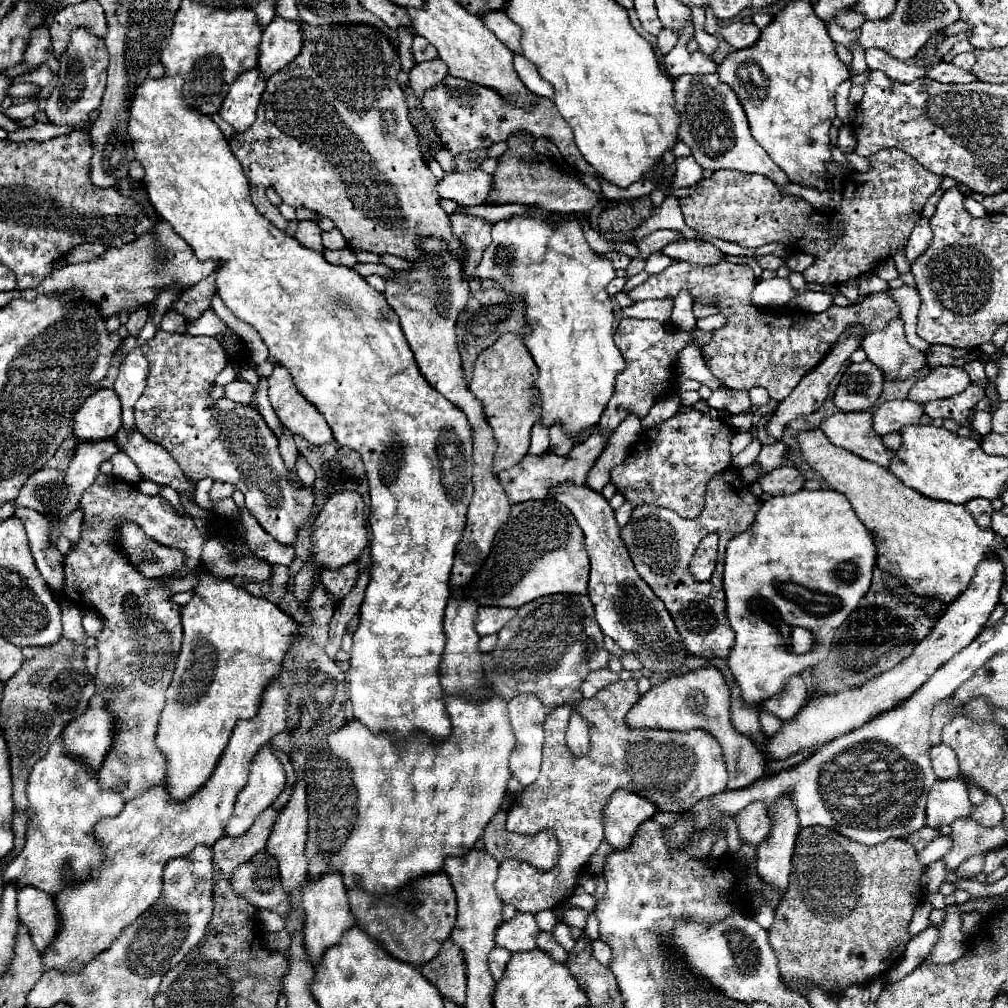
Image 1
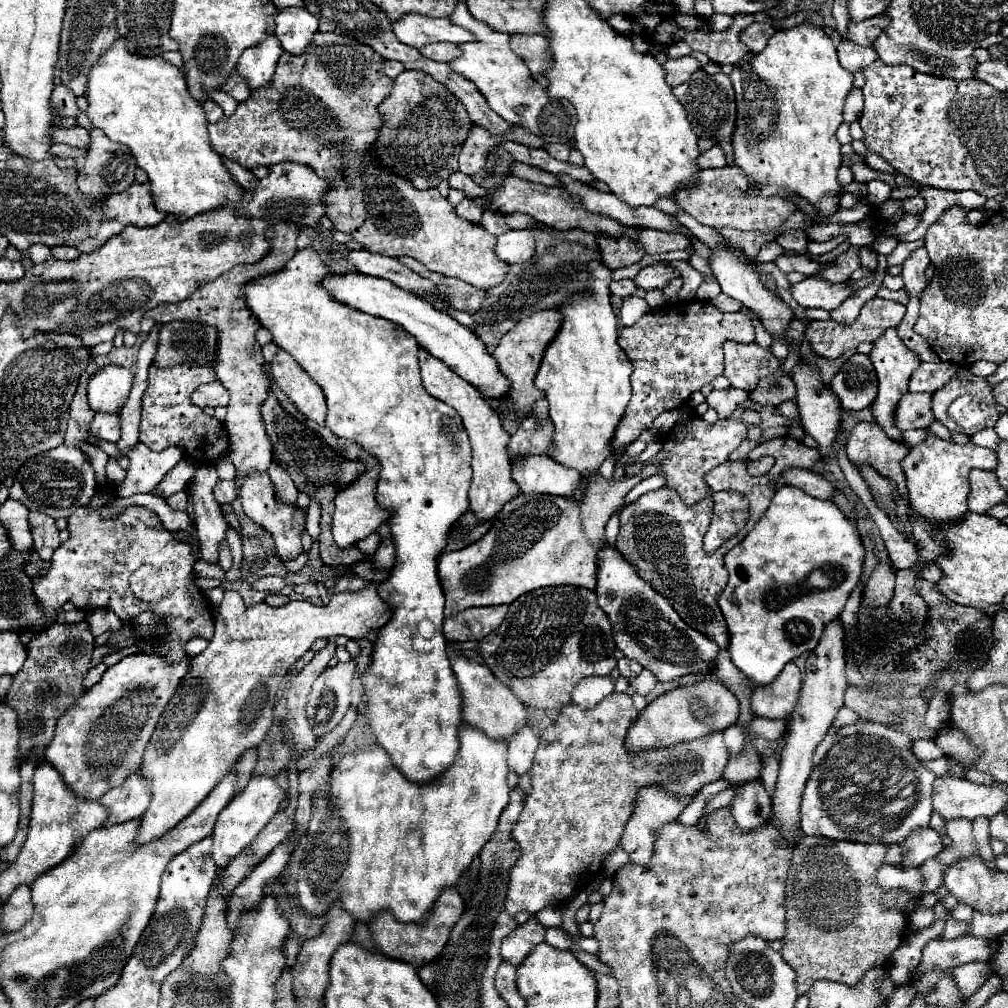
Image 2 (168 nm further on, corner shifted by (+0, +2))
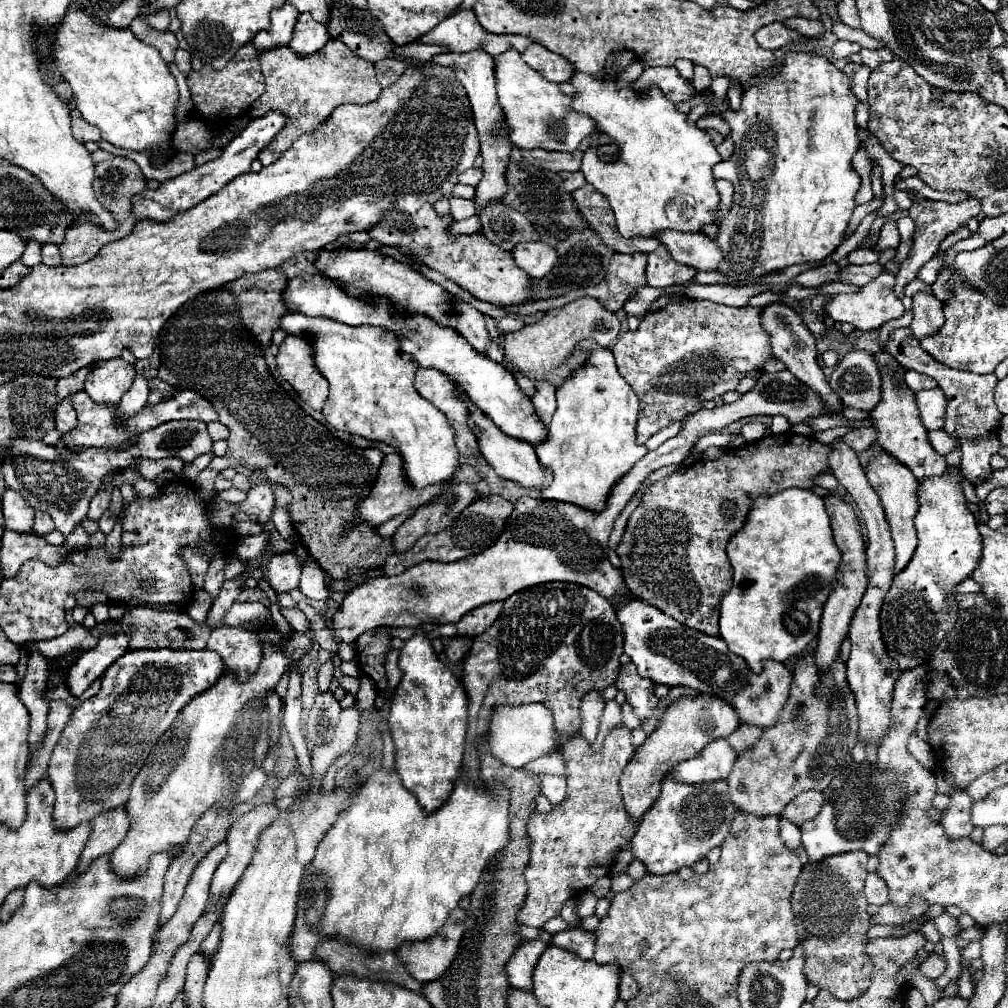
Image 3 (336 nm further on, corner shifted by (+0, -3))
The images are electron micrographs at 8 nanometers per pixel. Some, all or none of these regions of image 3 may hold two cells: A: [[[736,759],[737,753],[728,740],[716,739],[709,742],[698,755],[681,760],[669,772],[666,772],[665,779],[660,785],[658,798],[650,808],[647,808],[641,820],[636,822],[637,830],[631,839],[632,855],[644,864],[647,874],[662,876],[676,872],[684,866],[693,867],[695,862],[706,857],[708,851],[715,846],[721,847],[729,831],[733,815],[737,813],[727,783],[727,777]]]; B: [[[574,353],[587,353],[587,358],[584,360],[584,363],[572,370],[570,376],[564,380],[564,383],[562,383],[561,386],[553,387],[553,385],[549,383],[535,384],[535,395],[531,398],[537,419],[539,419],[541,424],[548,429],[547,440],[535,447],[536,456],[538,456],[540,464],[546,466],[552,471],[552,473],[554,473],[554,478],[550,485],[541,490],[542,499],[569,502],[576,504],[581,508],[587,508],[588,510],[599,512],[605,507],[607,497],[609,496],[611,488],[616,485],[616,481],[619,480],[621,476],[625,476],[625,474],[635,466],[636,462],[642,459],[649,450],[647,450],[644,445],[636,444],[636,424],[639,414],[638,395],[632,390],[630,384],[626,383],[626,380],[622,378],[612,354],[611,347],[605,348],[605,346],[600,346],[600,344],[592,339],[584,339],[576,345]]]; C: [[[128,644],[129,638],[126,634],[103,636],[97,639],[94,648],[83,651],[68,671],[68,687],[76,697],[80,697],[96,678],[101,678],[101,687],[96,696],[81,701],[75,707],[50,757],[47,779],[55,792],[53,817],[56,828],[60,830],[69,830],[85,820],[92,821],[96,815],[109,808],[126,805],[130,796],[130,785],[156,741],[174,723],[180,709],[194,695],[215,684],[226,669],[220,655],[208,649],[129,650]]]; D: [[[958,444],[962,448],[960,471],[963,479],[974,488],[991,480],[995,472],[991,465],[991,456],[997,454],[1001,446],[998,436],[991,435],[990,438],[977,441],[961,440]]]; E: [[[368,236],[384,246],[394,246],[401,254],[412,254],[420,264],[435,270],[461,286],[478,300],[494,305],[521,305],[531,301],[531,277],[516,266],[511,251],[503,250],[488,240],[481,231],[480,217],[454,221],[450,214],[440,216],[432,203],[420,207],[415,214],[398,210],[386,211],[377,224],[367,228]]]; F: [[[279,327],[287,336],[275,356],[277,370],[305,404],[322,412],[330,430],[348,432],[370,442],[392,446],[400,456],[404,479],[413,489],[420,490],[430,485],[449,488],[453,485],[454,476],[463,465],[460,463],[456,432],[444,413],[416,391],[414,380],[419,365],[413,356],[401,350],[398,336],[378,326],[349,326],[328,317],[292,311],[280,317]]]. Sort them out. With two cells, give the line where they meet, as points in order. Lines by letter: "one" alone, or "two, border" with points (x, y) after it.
A: two, border (665, 778), (676, 779), (682, 783), (699, 783), (715, 779), (726, 779)
B: two, border (556, 387), (554, 393), (556, 407), (548, 428)
C: two, border (128, 650), (116, 659), (101, 677)
D: one
E: two, border (455, 221), (450, 226), (450, 230), (455, 234), (481, 231)
F: two, border (287, 335), (302, 334), (308, 340), (312, 362), (328, 384), (327, 396), (321, 411)

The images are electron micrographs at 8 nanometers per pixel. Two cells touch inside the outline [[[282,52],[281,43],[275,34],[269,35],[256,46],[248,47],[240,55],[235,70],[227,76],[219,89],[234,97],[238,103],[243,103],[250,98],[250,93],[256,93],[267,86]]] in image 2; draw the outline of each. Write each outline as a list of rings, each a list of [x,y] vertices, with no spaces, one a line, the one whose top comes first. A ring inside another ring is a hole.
[[[272,34],[256,46],[248,47],[240,55],[234,71],[237,72],[238,77],[245,80],[250,93],[256,93],[260,88],[267,86],[274,75],[282,52],[281,43],[278,42],[275,34]]]
[[[235,71],[231,72],[230,76],[227,76],[225,83],[222,83],[219,89],[234,97],[238,103],[243,103],[250,98],[249,86],[246,85],[242,77],[238,77]]]

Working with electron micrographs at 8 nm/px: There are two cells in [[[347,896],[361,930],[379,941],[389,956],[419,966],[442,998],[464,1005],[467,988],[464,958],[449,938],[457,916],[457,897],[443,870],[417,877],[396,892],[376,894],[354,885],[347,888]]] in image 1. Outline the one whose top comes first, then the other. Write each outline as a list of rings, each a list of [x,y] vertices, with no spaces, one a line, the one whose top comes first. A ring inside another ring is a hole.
[[[443,870],[417,877],[396,892],[376,894],[354,885],[347,888],[347,896],[358,927],[379,941],[389,956],[414,966],[436,957],[456,921],[457,897]]]
[[[448,938],[439,953],[420,966],[421,973],[429,983],[432,983],[447,998],[463,1006],[466,999],[466,971],[462,953]]]

